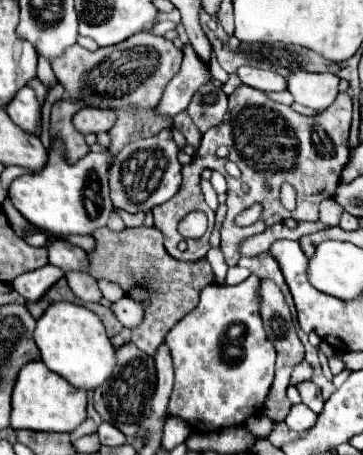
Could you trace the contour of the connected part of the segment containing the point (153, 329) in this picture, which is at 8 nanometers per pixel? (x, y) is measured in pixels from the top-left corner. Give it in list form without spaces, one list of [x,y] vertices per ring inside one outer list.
[[[102,227],[94,231],[94,239],[98,245],[96,251],[90,253],[90,275],[94,275],[94,279],[108,279],[118,283],[128,297],[144,303],[146,317],[140,327],[132,329],[130,339],[138,349],[154,355],[158,343],[164,341],[172,325],[176,325],[188,311],[198,305],[200,291],[212,283],[212,269],[208,261],[174,261],[174,257],[166,255],[166,249],[162,247],[162,233],[156,227],[134,227],[118,233]]]

